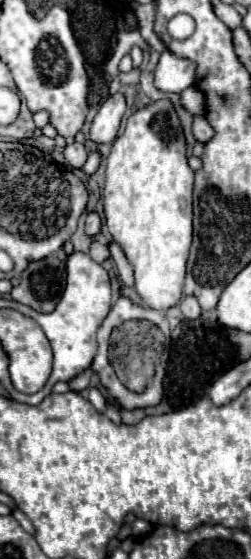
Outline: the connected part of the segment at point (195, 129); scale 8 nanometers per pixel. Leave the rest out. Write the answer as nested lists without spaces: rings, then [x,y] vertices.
[[[192,116],[192,134],[198,142],[208,142],[214,136],[214,130],[210,130],[210,124],[204,116]]]

